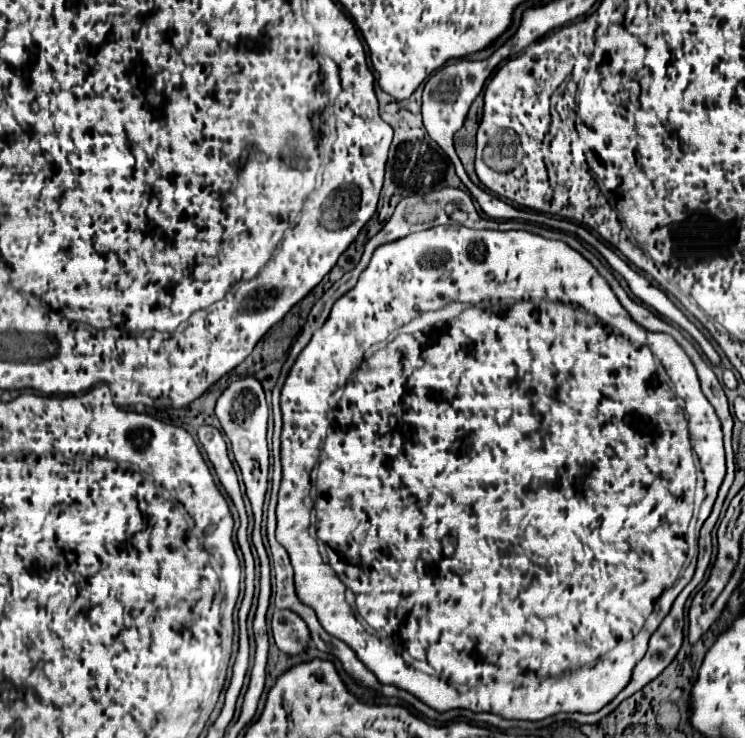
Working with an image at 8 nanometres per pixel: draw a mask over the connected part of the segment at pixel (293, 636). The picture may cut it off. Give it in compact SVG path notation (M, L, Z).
M274 610L272 614L272 634L276 646L286 654L300 654L308 648L310 634L302 618L290 610Z

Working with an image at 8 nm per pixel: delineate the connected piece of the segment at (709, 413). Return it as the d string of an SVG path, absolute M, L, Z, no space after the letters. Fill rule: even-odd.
M434 226L424 232L408 234L408 236L400 238L400 242L390 242L390 244L376 248L376 252L374 252L368 268L362 272L358 284L350 292L346 292L342 298L336 300L336 304L332 306L332 312L328 316L328 322L324 322L324 326L320 330L316 330L310 344L296 358L296 362L294 362L294 366L292 366L292 370L290 370L281 389L280 408L283 421L280 448L282 479L280 494L278 494L278 508L276 508L276 516L278 516L276 540L286 548L290 562L294 566L294 582L296 582L298 598L304 604L308 604L310 608L314 608L320 624L324 626L324 630L328 634L332 634L332 636L344 640L348 646L352 646L356 656L378 676L378 680L382 684L394 684L402 690L408 690L410 694L418 696L422 702L426 702L428 706L432 706L440 712L450 710L450 708L470 708L474 712L494 712L494 714L500 714L504 718L514 718L514 720L542 720L542 718L548 718L556 712L598 712L602 706L606 706L628 684L632 668L636 666L636 662L640 660L640 656L648 648L648 638L652 636L652 632L667 616L674 600L690 582L695 572L698 547L688 547L686 540L684 540L688 522L692 518L694 488L696 488L696 466L694 466L692 452L696 452L700 466L704 466L702 474L704 474L705 480L705 499L699 510L696 528L701 528L710 515L722 480L724 480L724 474L726 474L720 420L700 390L700 382L696 378L696 370L694 370L690 358L682 352L682 348L674 342L674 338L660 332L649 332L642 326L640 327L639 324L637 325L624 307L620 306L620 302L608 282L598 274L598 270L580 252L576 252L574 248L570 248L568 244L564 244L560 240L548 240L538 234L524 232L524 230L500 232L500 230L489 229L472 230L466 226ZM318 460L320 460L320 466L318 466L318 480L316 480L317 500L314 503L310 497L310 472ZM313 505L317 514L316 536L328 548L332 548L332 552L328 552L330 566L324 564L322 554L318 550L318 542L310 534L310 512L312 512ZM346 588L354 590L356 608L348 606L345 597ZM358 616L378 634L370 634L364 626L360 626ZM380 636L390 636L392 646L384 646L384 640L380 640ZM402 652L408 652L410 662L406 658L402 658Z

